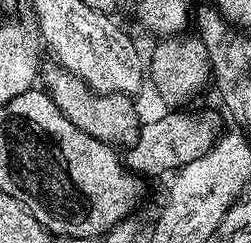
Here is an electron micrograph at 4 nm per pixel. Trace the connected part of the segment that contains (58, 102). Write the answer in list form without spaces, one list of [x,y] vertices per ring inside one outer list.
[[[59,64],[43,67],[42,86],[52,97],[52,102],[82,132],[94,136],[98,140],[107,142],[113,148],[127,148],[140,135],[142,118],[136,115],[136,106],[127,94],[101,94],[88,87],[78,76]]]

